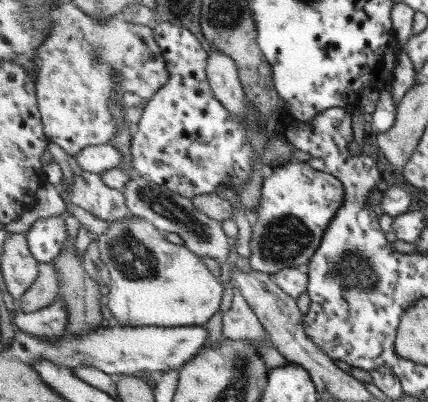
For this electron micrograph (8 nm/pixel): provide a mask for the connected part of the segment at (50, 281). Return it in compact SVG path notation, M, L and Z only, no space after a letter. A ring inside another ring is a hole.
M39 262L40 274L31 290L21 299L22 308L20 311L33 313L50 306L56 298L60 297L60 279L58 269L54 262Z

